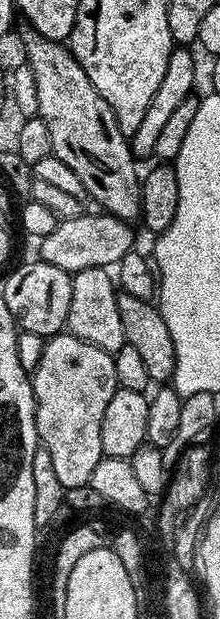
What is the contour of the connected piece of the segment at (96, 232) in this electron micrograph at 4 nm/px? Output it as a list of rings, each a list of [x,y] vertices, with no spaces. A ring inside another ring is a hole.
[[[107,212],[100,216],[82,213],[78,218],[63,218],[56,228],[52,228],[52,232],[48,232],[48,236],[37,243],[37,257],[69,272],[97,266],[114,268],[125,254],[135,249],[132,227],[129,221]]]

